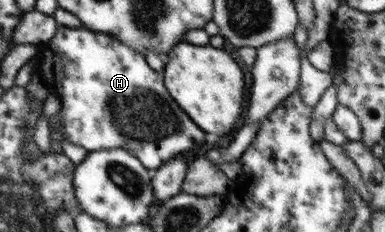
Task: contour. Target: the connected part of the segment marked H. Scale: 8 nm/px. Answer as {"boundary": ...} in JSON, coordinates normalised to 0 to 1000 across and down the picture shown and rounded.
{"boundary":[[[153,108],[148,129],[151,280],[140,297],[140,332],[112,336],[130,405],[156,422],[164,444],[164,466],[148,491],[156,526],[145,547],[127,547],[130,591],[143,625],[156,612],[182,612],[216,634],[226,655],[317,638],[348,664],[382,733],[410,728],[444,685],[499,651],[504,634],[540,625],[532,569],[494,517],[436,401],[423,319],[400,306],[369,233],[286,147],[216,116],[166,116],[166,108]]]}

